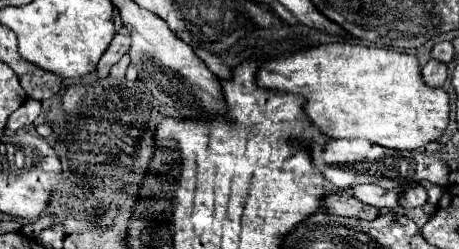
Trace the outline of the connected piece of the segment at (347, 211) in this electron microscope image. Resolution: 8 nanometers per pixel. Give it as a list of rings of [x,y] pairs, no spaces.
[[[342,192],[340,196],[328,196],[324,200],[326,204],[326,212],[330,214],[338,214],[338,216],[354,216],[360,220],[374,220],[380,216],[380,210],[368,204],[358,202],[358,198],[354,198],[352,194]]]

